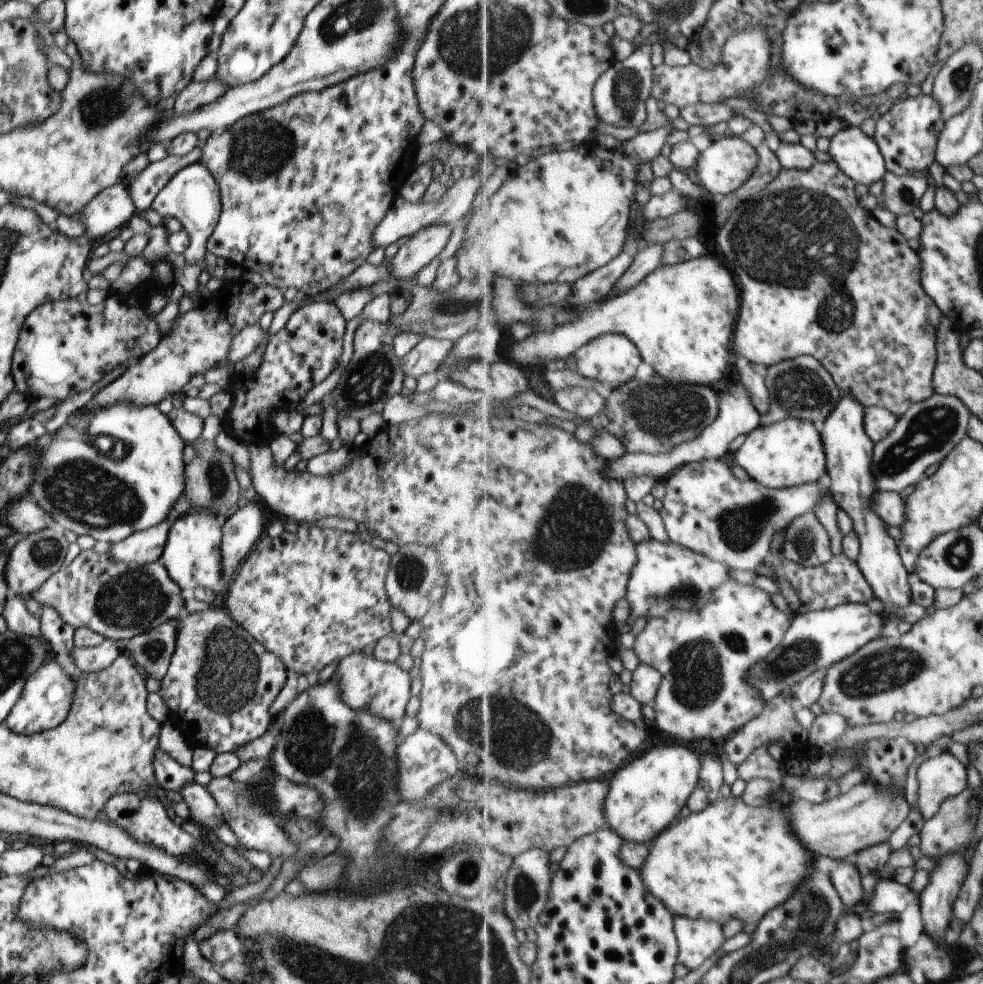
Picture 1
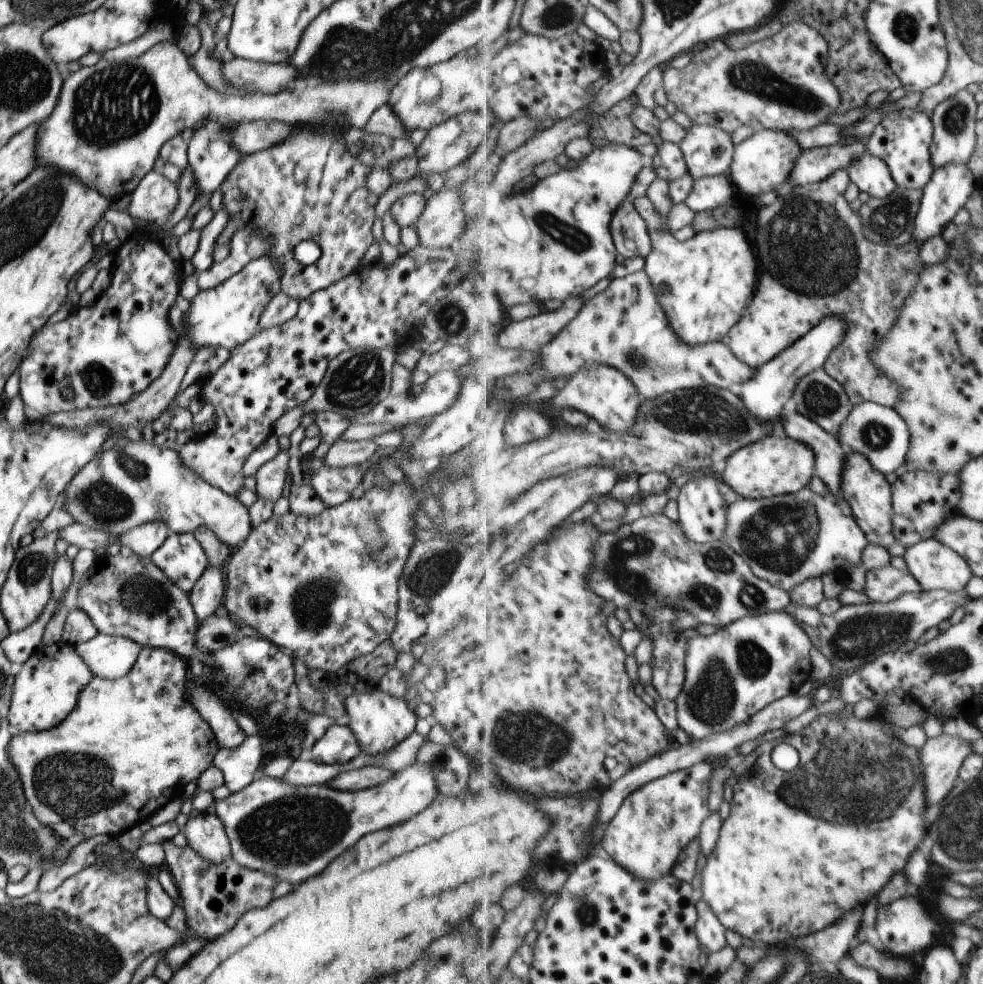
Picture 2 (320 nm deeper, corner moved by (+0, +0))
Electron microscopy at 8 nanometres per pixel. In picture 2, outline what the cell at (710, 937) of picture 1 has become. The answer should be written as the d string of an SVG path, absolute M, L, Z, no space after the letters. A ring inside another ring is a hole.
M699 899L696 905L698 908L696 934L700 938L702 946L713 953L723 950L727 946L725 934L729 933L729 929L705 899Z

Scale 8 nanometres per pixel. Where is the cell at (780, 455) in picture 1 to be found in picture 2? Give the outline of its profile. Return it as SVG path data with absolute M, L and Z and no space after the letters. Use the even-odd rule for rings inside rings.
M789 435L765 437L734 452L721 469L722 480L744 499L764 499L790 495L805 488L815 472L816 456L813 450Z

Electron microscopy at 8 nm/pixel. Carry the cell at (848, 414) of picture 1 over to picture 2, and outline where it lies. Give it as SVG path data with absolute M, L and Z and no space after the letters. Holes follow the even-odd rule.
M861 453L848 454L848 461L842 480L842 496L845 497L852 509L860 527L865 531L870 543L880 544L889 548L897 543L893 528L893 493L892 485L882 472L875 468L871 461Z

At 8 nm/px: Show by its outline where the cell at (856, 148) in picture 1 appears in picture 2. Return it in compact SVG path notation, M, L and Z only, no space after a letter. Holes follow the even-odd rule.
M866 151L848 168L852 182L870 197L884 199L897 190L898 184L891 174L889 165Z

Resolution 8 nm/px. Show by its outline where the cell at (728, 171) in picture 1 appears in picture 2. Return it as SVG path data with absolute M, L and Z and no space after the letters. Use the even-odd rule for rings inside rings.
M763 129L735 147L734 161L729 178L737 191L747 194L773 192L779 184L787 182L805 152L799 141L788 131Z

